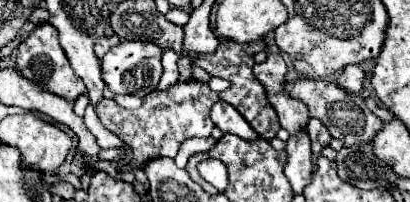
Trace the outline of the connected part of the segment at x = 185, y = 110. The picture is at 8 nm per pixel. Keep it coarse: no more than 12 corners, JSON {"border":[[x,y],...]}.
{"border":[[207,83],[151,91],[139,109],[103,99],[95,113],[123,141],[117,171],[173,159],[209,137]]}

